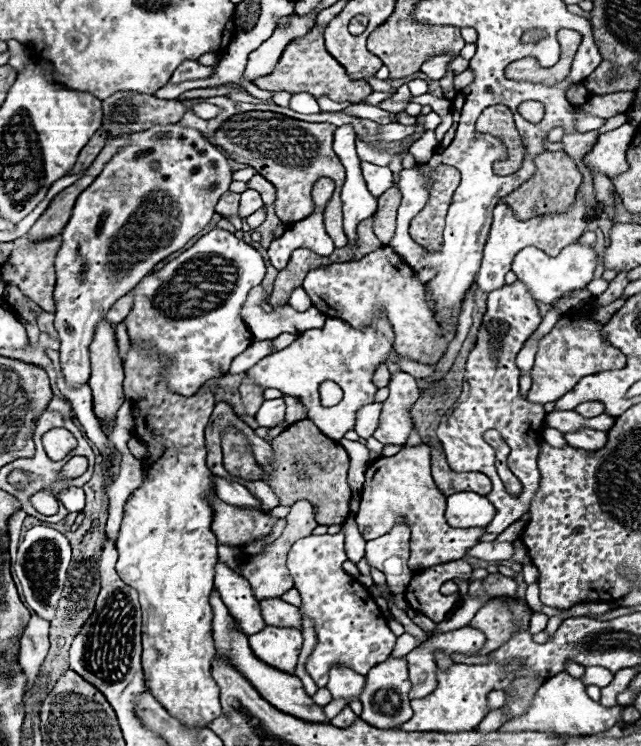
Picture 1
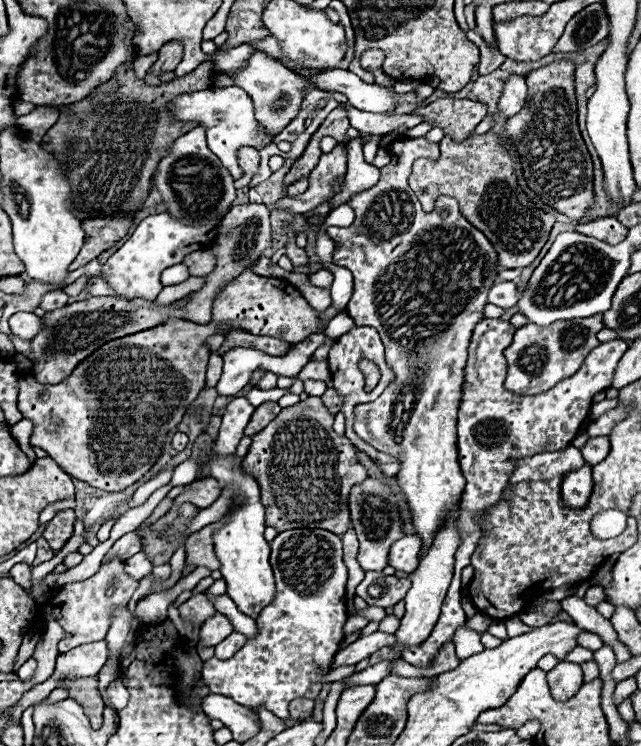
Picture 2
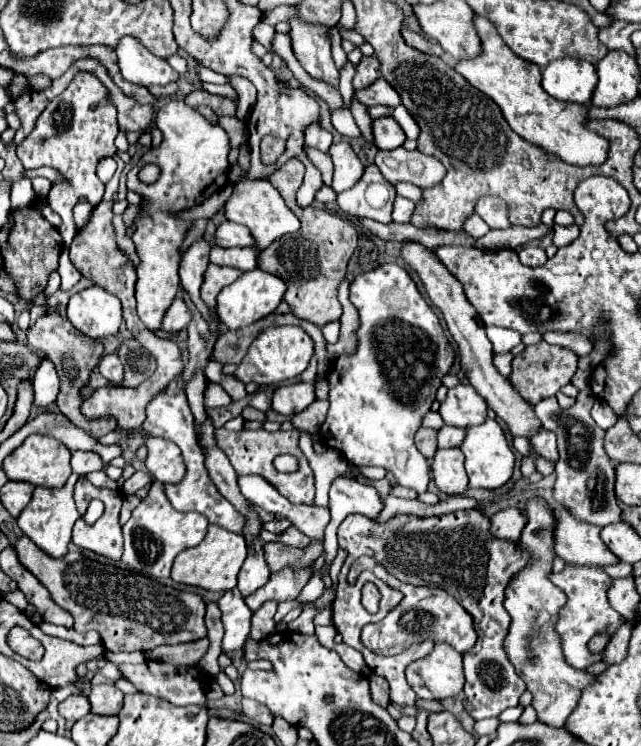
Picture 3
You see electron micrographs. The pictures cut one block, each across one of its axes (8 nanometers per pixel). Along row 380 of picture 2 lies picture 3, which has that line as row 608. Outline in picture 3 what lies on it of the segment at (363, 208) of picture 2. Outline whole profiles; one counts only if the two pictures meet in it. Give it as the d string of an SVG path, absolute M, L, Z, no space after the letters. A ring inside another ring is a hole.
M362 556L358 558L348 572L348 582L354 584L358 578L358 574L362 570L370 570L374 576L378 576L380 580L384 580L390 588L398 590L404 594L404 598L400 600L400 604L396 608L392 608L388 612L388 616L378 622L378 624L370 624L362 628L362 644L372 650L374 654L382 654L382 656L390 656L390 654L398 654L402 650L408 648L408 644L412 642L422 642L422 640L432 640L432 642L448 642L450 646L454 646L460 654L468 652L470 646L474 646L476 642L476 630L472 626L472 616L458 604L458 600L454 600L446 590L442 588L432 588L432 586L412 586L412 584L404 584L400 580L396 580L392 574L386 572L386 568L382 568L380 564L376 564L376 560Z

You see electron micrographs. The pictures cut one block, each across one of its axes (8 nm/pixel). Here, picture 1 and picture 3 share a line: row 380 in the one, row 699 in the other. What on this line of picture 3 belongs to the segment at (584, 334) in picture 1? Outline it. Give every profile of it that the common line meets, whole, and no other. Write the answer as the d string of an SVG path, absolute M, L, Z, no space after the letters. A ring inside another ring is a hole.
M534 498L528 502L528 524L520 536L520 544L532 552L532 564L524 568L506 588L504 608L512 616L510 632L506 636L506 652L510 662L514 664L518 676L526 682L526 688L532 692L532 708L538 714L538 722L548 724L552 728L562 728L570 712L576 708L582 688L586 688L594 676L584 670L574 670L566 664L560 648L558 634L554 632L554 624L558 620L558 610L566 604L566 596L560 588L556 588L548 580L548 572L552 570L554 558L554 516L552 508L542 500Z

